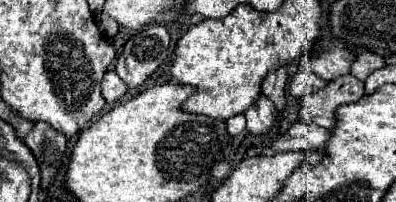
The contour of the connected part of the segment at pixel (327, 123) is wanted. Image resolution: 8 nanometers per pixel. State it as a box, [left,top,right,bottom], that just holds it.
[302,74,366,128]

